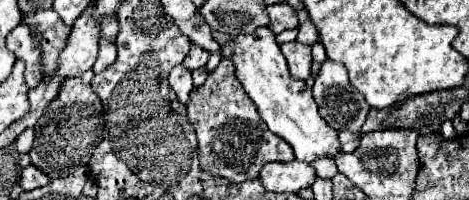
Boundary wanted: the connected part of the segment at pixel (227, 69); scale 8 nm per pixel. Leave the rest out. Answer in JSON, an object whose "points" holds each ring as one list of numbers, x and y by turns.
{"points":[[223,57,219,67,209,73,205,85,191,91,187,115,197,133,201,167,211,175,241,183,247,179,255,179,261,167,269,161,295,159,289,143,267,129,257,109,251,105,251,99,245,95,243,85,237,81,235,67,227,57]]}

